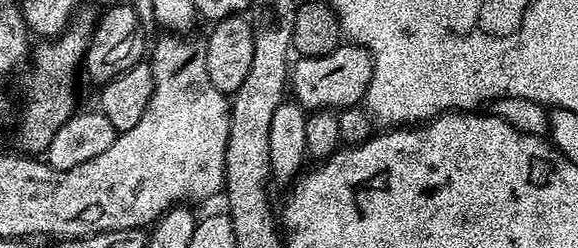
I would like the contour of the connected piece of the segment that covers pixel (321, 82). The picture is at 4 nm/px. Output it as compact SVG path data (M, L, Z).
M344 41L338 49L334 49L334 53L326 53L322 57L310 57L309 59L297 58L290 67L290 95L308 113L354 107L363 104L364 94L368 91L370 77L373 73L372 54L364 47L358 47L351 41Z

